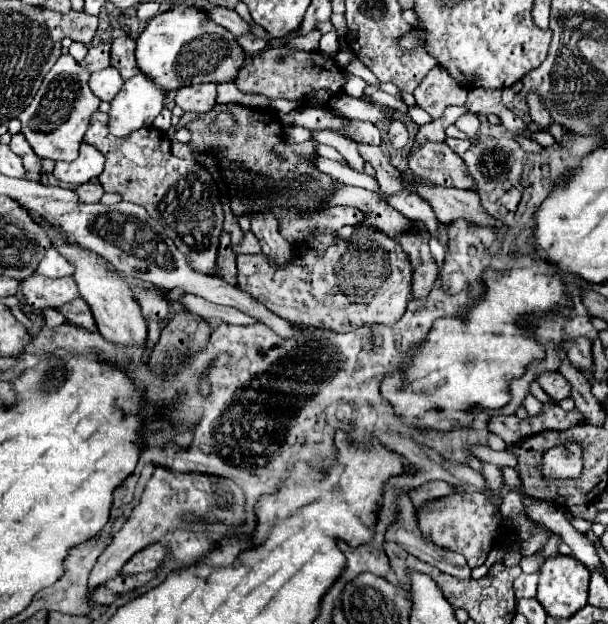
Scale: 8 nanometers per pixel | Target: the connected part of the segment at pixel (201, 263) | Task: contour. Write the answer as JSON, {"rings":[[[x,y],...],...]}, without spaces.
{"rings":[[[94,112],[84,142],[94,144],[104,156],[106,164],[98,176],[106,192],[118,192],[122,200],[140,204],[148,214],[162,222],[166,234],[174,240],[178,250],[186,256],[192,270],[216,276],[218,242],[222,234],[222,206],[210,174],[192,160],[180,160],[170,150],[170,138],[156,128],[140,128],[126,138],[116,138],[108,128],[108,114]]]}

